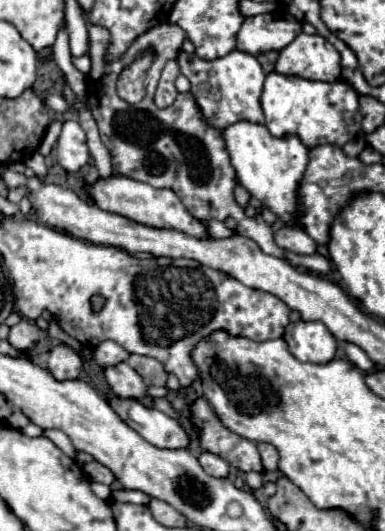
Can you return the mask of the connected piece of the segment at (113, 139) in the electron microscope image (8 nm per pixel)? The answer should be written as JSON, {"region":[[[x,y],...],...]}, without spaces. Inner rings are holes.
{"region":[[[163,23],[163,25],[149,29],[145,35],[141,35],[141,39],[137,39],[137,43],[133,43],[133,47],[129,47],[129,51],[125,53],[125,59],[119,59],[117,63],[105,63],[105,59],[103,59],[105,43],[109,41],[109,33],[103,27],[89,25],[89,39],[91,39],[89,55],[91,55],[93,69],[87,75],[87,85],[89,85],[87,87],[89,89],[87,103],[97,121],[101,141],[113,155],[113,173],[115,175],[123,175],[123,177],[131,177],[135,181],[149,183],[155,189],[173,189],[179,195],[181,203],[187,207],[187,211],[193,217],[197,217],[199,221],[203,221],[203,223],[209,219],[225,221],[227,217],[233,217],[237,221],[237,233],[253,239],[267,255],[277,255],[293,265],[301,265],[301,267],[307,267],[317,273],[329,271],[329,259],[319,253],[295,255],[291,251],[279,249],[273,241],[271,225],[261,221],[259,215],[253,219],[245,217],[243,209],[237,207],[237,203],[233,203],[233,187],[235,187],[237,179],[235,179],[235,171],[229,163],[229,153],[225,151],[225,141],[221,139],[219,131],[205,121],[203,111],[197,105],[193,93],[179,93],[175,103],[165,109],[159,109],[155,105],[153,95],[155,95],[155,89],[159,83],[161,71],[171,57],[175,59],[177,51],[181,49],[181,43],[185,39],[185,31],[181,31],[181,27]],[[149,51],[155,53],[155,59],[151,63],[151,69],[147,71],[147,79],[145,79],[147,95],[139,103],[129,105],[127,101],[123,101],[117,95],[117,89],[115,89],[117,77],[121,75],[123,69],[131,67],[141,55],[145,55]]]}

